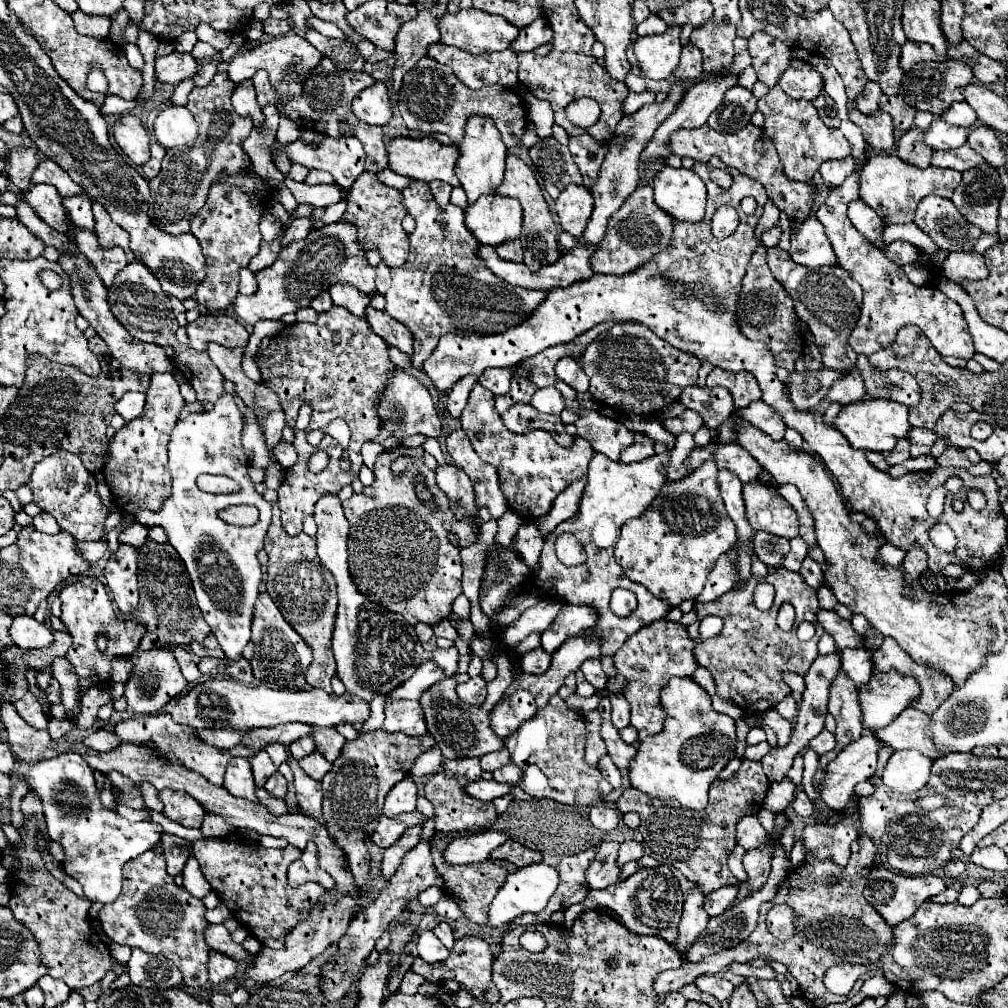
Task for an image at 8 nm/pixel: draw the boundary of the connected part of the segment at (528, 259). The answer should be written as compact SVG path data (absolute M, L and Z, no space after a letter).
M507 155L507 167L505 167L505 179L503 183L497 187L499 195L507 195L507 197L515 197L521 201L523 205L523 231L521 231L521 245L523 245L523 253L525 253L525 263L529 269L537 271L537 267L555 263L561 253L557 247L557 223L553 221L553 215L549 213L549 205L543 197L543 191L533 175L533 171L519 159L513 155Z

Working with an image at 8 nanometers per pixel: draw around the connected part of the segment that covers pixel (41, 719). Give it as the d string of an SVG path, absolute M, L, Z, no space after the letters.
M27 693L23 699L19 699L15 703L17 713L35 729L47 729L49 717L43 711L43 705L37 701L37 697L33 693Z

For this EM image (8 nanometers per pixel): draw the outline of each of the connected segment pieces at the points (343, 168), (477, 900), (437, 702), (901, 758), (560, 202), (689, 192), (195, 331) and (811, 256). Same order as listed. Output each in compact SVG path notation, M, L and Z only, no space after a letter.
M317 135L315 143L301 143L299 139L293 143L279 143L279 139L273 141L271 145L271 157L273 161L277 159L279 153L285 153L289 157L291 163L301 163L305 165L309 171L311 169L319 169L319 171L329 171L335 181L343 187L349 189L353 185L353 181L363 173L363 163L365 163L365 151L361 147L361 143L355 137L343 137L343 139L333 139L333 137L325 137L325 135Z
M435 833L433 839L433 861L435 861L435 869L437 873L445 879L445 893L451 895L461 909L469 915L469 921L477 925L484 925L487 922L487 913L489 903L493 900L500 886L505 883L505 875L513 873L517 867L513 863L507 861L481 861L481 863L469 863L469 865L451 865L445 863L445 847L449 845L449 839L445 837L445 833Z
M455 675L447 677L445 681L433 685L427 689L421 697L421 707L425 711L427 731L433 735L433 739L439 743L439 749L443 751L445 759L459 759L459 757L481 757L493 751L499 751L505 743L497 733L491 729L489 713L491 707L475 707L463 703L455 693Z
M895 751L889 757L881 779L897 793L915 793L929 781L931 763L933 761L919 751Z
M569 185L555 201L555 211L559 215L559 223L565 231L573 237L581 237L585 231L587 219L593 211L593 197L591 191L583 185Z
M665 165L653 179L655 203L675 221L701 221L705 215L705 183L693 169Z
M201 315L197 321L187 325L189 345L195 351L205 351L209 341L221 343L223 347L245 347L249 343L247 329L227 315Z
M813 217L801 221L799 229L791 235L789 253L791 253L795 263L801 263L809 269L837 263L835 253L831 249L831 243L825 237L823 225Z

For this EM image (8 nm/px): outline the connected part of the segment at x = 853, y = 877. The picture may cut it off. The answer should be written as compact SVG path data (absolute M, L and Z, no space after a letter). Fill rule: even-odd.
M863 837L861 849L857 853L851 853L847 867L843 867L843 869L833 865L831 861L817 861L813 857L805 859L805 863L801 867L793 869L787 875L787 879L781 883L775 899L761 905L759 925L753 931L753 935L749 935L749 939L745 939L745 943L739 943L733 949L713 953L697 963L685 961L679 969L663 971L655 979L657 995L673 993L673 991L681 989L683 985L693 983L701 975L721 973L733 961L747 963L755 957L769 957L769 959L783 963L789 969L789 973L799 981L801 995L807 1001L811 1001L811 1005L815 1005L815 1007L829 1005L829 991L823 985L823 973L829 967L837 965L839 961L873 963L881 957L885 947L889 947L893 943L893 927L889 927L885 923L885 919L881 919L881 915L863 897L865 879L873 867L873 857L877 853L879 853L879 849L875 847L875 843L869 837ZM833 877L837 877L837 881L831 881ZM777 903L785 903L785 905L793 907L793 911L799 917L797 933L791 941L775 939L765 925L767 911Z

